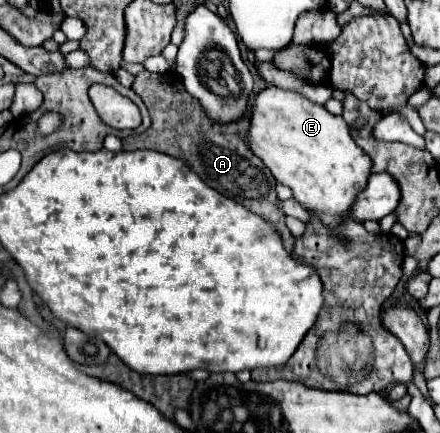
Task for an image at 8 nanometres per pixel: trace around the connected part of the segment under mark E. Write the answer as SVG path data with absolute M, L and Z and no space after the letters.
M279 86L261 90L245 116L251 122L245 136L251 152L267 164L277 182L293 190L293 198L301 206L335 228L337 216L347 214L355 194L365 188L371 168L369 156L353 142L345 120L329 114L303 94Z

